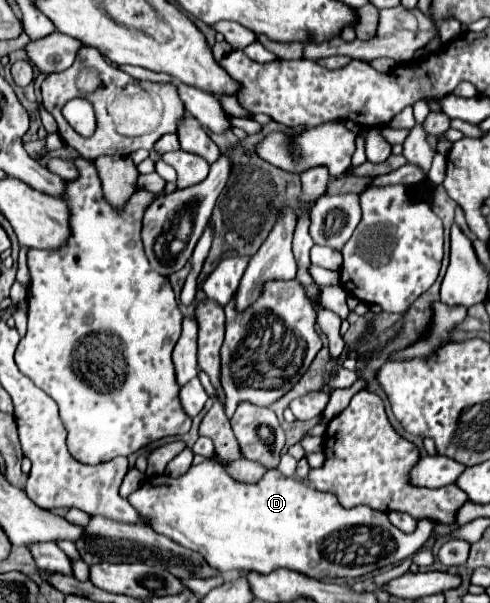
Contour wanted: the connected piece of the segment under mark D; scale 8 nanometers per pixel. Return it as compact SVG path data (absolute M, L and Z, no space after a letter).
M205 460L189 468L187 474L171 478L167 474L147 478L137 492L129 498L129 504L151 522L151 528L163 536L169 536L177 544L199 552L221 574L227 570L237 572L261 572L269 574L275 568L299 570L313 578L359 578L389 564L399 564L411 558L431 536L435 524L421 520L413 534L401 532L393 526L385 512L369 510L369 506L343 508L335 494L321 492L297 478L287 478L279 470L269 470L257 484L235 482L219 462Z

